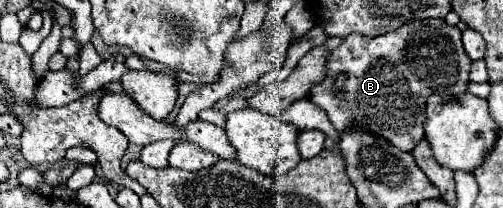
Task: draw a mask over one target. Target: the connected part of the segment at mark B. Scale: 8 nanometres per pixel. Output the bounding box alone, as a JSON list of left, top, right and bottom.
[310,19,472,151]

